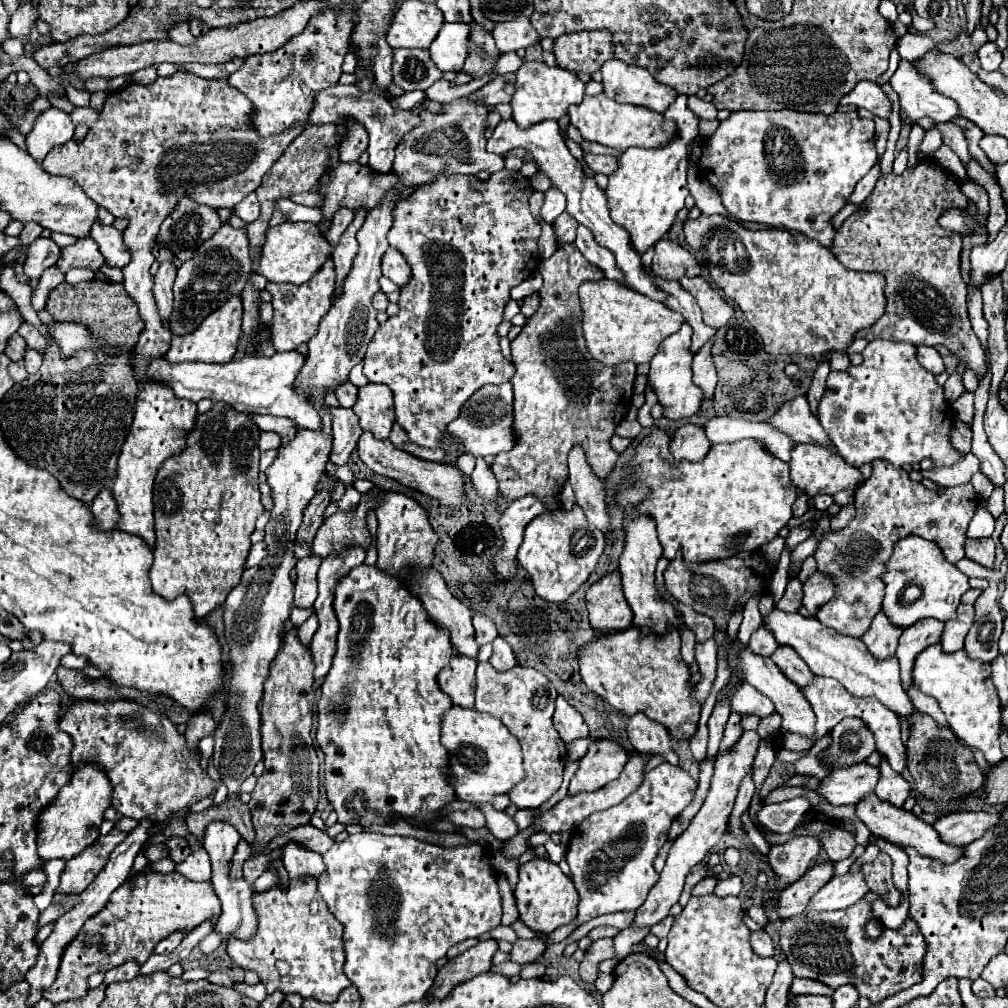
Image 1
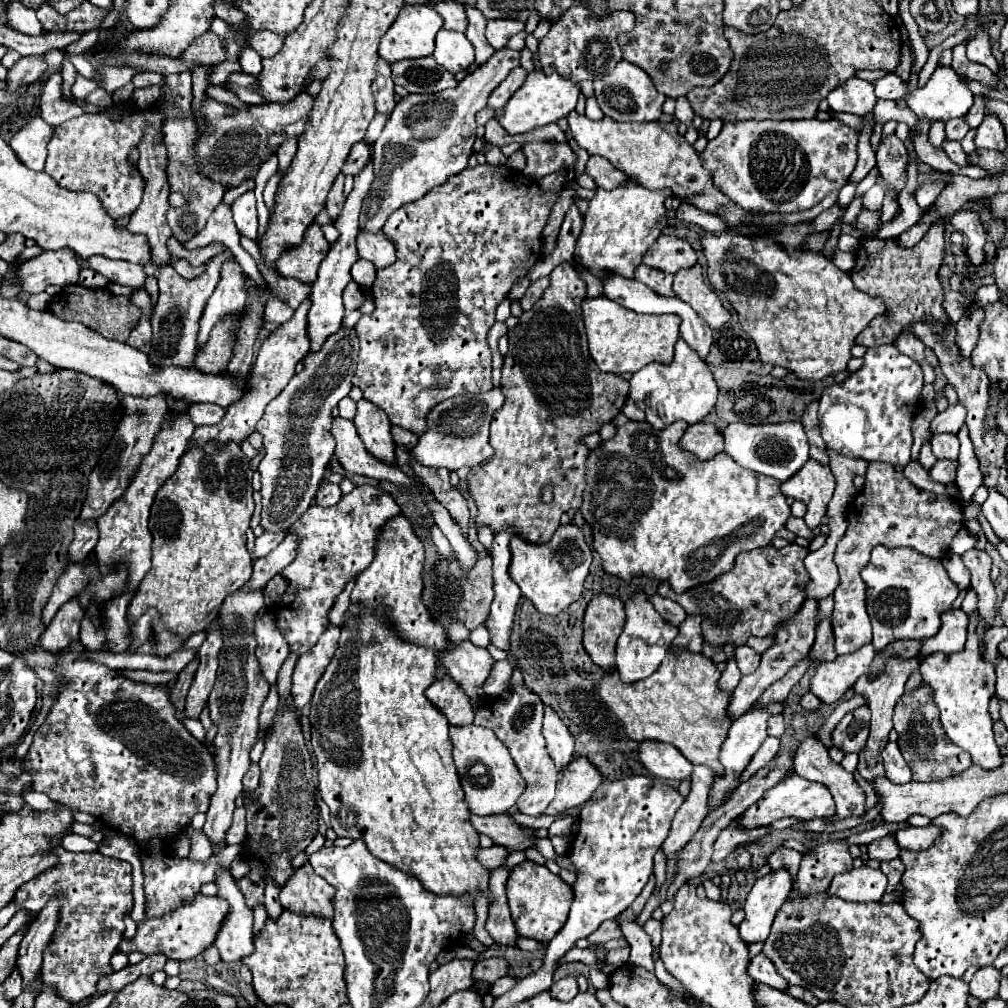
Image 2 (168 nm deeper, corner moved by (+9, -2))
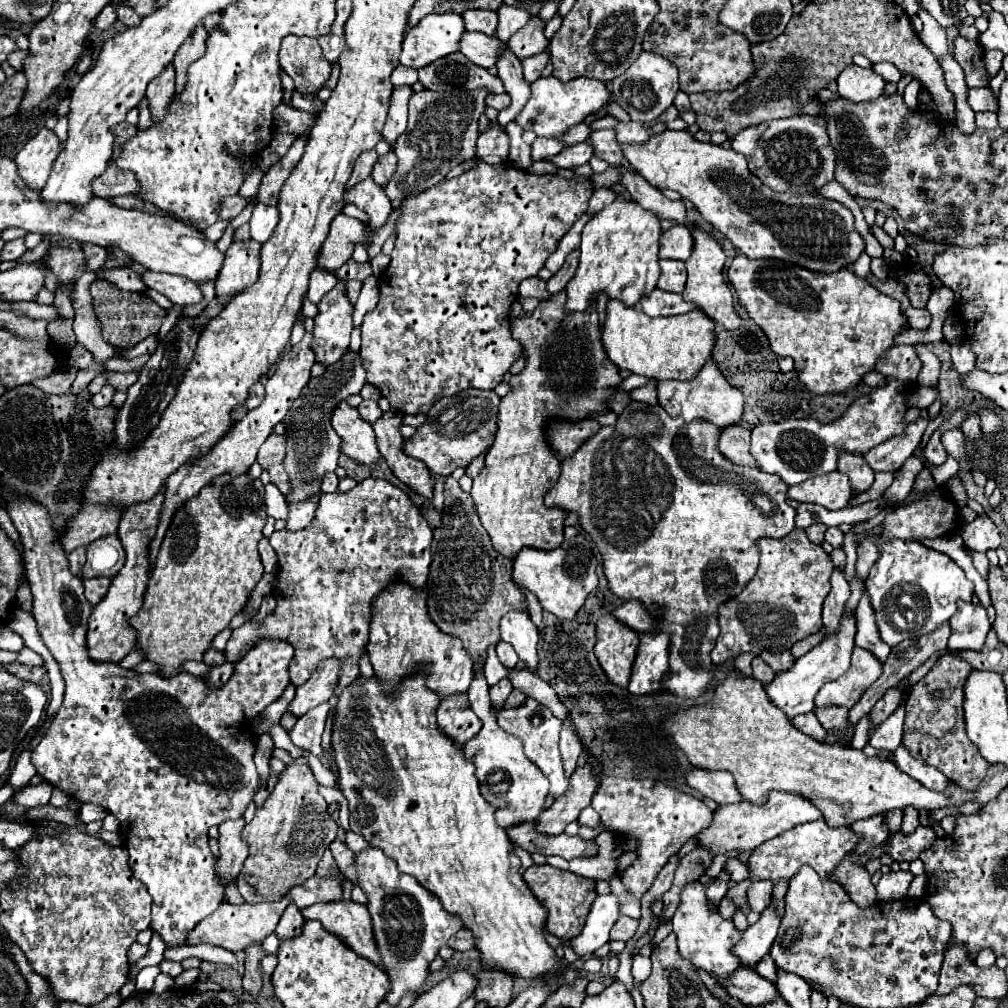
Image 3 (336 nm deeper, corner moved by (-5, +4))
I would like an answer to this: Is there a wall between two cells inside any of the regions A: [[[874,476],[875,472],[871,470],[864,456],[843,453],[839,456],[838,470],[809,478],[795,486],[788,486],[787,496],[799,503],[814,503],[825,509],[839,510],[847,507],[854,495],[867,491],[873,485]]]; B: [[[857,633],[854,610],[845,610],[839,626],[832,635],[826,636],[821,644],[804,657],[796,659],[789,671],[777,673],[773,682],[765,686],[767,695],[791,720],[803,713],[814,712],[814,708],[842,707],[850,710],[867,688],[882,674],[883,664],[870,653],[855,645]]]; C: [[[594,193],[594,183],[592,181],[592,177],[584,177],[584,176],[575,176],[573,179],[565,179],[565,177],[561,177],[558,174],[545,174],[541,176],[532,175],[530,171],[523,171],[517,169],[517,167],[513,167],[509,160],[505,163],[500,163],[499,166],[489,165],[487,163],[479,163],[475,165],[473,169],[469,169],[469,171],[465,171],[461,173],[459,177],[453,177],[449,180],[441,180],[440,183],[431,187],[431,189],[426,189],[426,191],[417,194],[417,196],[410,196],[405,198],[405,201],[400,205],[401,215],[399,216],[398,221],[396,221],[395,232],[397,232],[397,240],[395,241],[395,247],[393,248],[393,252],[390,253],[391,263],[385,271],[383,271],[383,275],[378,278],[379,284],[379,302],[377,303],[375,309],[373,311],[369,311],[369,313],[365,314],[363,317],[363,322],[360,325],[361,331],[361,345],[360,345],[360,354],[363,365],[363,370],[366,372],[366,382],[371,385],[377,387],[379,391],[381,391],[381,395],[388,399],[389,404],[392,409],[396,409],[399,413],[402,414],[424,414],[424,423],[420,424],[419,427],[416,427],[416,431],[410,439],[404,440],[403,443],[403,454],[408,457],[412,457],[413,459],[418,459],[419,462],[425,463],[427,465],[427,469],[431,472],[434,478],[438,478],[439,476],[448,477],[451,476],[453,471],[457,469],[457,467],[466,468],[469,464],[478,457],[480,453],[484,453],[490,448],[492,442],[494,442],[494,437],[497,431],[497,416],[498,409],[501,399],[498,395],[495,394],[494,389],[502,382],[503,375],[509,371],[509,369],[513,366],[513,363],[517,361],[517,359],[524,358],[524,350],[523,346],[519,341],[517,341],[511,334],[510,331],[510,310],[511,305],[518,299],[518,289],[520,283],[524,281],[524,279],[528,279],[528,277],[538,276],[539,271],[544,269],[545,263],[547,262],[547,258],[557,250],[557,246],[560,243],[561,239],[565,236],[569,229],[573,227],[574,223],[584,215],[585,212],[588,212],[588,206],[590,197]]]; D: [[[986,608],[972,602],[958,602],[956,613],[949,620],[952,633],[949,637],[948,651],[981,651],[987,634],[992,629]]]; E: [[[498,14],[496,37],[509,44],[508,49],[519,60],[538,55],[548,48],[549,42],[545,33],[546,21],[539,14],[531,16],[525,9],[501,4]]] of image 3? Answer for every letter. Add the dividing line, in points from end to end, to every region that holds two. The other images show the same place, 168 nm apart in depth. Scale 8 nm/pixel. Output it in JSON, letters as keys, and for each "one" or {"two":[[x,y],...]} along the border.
{"A":{"two":[[837,470],[840,470],[848,478],[851,490],[855,494]]},"B":{"two":[[855,645],[851,651],[848,668],[827,682],[814,696],[815,707]]},"C":{"two":[[493,390],[467,388],[455,394],[443,396],[437,399],[425,414]]},"D":"one","E":{"two":[[532,16],[519,28],[508,41]]}}

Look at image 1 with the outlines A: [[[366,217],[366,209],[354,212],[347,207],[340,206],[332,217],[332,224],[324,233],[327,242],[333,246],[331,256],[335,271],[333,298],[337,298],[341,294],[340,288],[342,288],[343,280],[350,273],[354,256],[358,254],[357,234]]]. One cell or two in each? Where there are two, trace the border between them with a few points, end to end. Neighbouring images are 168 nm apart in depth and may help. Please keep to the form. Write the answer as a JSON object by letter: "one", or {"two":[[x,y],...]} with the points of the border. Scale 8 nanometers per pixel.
{"A":{"two":[[355,212],[345,229],[334,246]]}}

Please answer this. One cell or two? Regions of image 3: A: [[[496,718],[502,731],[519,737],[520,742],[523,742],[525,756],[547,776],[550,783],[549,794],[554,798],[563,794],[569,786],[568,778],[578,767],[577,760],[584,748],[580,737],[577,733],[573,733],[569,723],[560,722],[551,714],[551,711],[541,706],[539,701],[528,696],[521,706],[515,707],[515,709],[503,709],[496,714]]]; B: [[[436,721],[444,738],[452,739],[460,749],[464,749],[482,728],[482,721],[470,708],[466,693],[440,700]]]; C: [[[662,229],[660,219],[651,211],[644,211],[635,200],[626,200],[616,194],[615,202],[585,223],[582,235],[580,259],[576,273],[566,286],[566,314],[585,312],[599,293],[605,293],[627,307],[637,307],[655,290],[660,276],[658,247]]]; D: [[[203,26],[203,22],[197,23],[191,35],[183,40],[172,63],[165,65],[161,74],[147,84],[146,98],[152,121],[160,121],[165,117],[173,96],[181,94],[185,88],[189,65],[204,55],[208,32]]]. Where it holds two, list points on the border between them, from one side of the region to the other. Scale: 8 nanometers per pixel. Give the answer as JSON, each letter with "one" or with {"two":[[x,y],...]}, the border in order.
{"A":{"two":[[564,722],[559,732],[557,745],[563,771],[568,777]]},"B":"one","C":"one","D":{"two":[[172,61],[175,72],[176,93]]}}

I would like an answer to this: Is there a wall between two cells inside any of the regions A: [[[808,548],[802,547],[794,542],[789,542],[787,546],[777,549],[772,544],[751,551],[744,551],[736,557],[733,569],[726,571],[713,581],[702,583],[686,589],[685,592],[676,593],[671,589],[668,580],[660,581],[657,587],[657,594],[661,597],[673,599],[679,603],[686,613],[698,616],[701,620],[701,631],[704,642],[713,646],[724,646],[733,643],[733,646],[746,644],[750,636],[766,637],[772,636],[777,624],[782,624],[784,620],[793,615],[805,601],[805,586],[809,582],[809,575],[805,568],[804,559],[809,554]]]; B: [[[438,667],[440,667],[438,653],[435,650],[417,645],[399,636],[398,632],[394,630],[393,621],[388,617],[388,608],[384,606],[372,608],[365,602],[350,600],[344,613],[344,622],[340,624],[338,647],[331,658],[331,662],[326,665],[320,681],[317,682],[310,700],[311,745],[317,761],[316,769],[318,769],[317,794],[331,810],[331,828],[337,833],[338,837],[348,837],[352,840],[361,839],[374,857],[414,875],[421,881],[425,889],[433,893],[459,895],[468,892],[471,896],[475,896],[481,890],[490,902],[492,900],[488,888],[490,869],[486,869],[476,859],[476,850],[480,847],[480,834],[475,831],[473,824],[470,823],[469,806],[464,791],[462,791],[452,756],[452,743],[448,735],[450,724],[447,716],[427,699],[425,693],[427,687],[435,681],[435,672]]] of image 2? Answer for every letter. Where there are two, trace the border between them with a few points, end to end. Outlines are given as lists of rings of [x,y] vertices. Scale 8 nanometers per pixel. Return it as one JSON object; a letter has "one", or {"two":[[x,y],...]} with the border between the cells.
{"A":"one","B":"one"}

